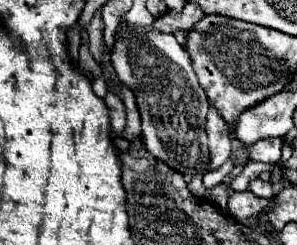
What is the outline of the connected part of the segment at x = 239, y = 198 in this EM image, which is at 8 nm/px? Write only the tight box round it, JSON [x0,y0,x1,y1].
[226,191,268,225]

